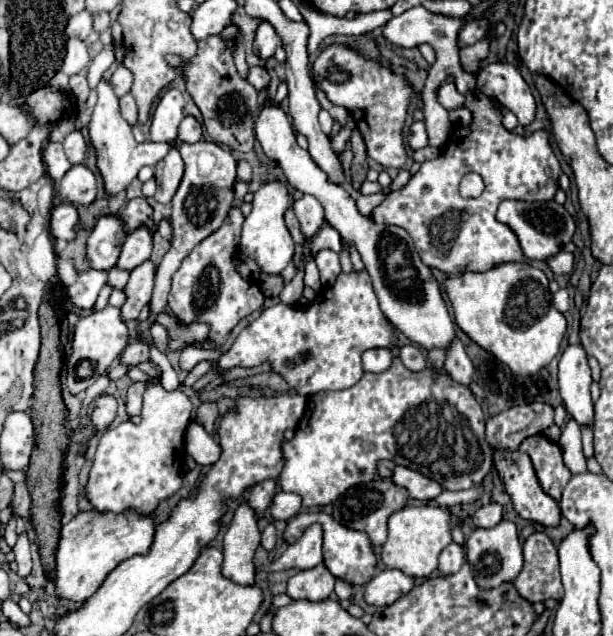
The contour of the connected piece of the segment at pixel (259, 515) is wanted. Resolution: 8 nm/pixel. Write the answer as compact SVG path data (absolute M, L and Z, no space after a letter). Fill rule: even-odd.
M265 480L265 482L257 484L257 486L251 490L251 494L249 494L249 498L247 498L247 504L251 504L251 508L255 508L255 518L257 518L257 520L263 520L265 510L267 510L267 506L269 506L271 498L275 496L275 488L277 488L275 480Z

